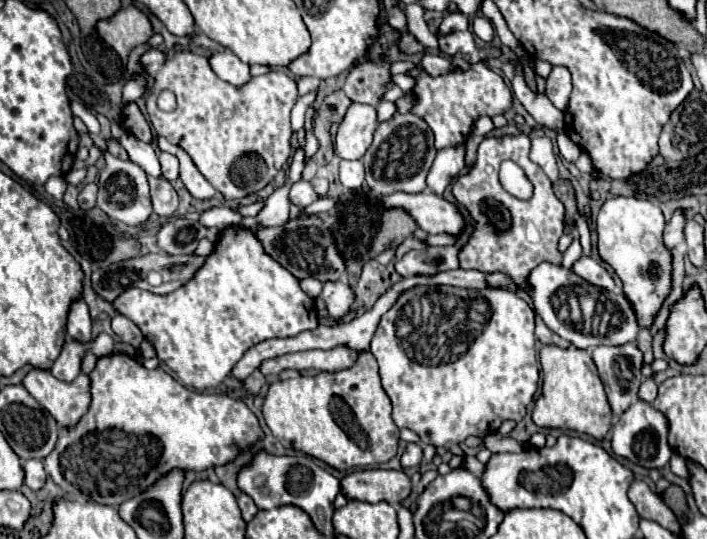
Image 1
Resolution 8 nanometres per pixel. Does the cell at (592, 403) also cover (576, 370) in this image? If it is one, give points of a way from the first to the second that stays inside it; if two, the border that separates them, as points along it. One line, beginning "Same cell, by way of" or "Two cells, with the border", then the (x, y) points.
Same cell, by way of (583, 389)

